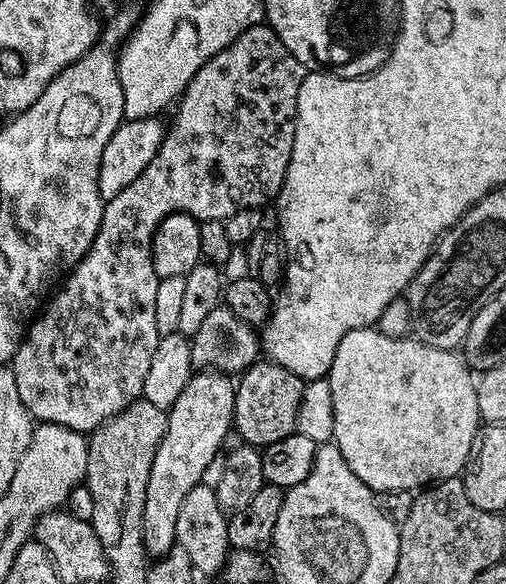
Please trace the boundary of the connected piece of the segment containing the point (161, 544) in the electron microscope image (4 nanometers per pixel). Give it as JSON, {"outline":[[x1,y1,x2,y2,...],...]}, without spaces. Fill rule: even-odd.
{"outline":[[199,370,192,375,191,381,181,390,181,398,173,402,173,406,167,412,167,425,165,426,165,438,161,438,161,446,157,446,157,454,153,454,153,470,149,470,149,486,145,486,145,514,143,515,143,541,148,557,158,558,165,555,171,548,176,547,177,538,177,517,181,511,181,505,185,503,185,498,193,486,204,483,207,471,211,468,211,463,215,460,215,455,219,452,219,447,227,440,227,435,232,435,235,422,235,389,236,381,226,372,213,372,210,370]]}

